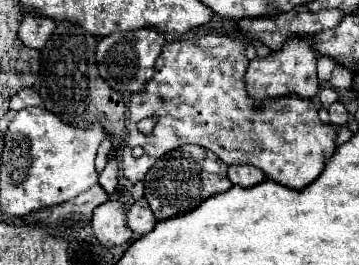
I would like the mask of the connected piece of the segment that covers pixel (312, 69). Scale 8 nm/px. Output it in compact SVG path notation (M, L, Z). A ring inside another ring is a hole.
M290 38L282 50L272 50L266 58L254 58L246 72L246 86L248 92L254 96L256 104L260 104L266 96L286 96L298 94L302 98L314 98L318 94L318 74L316 74L316 50L306 38ZM262 90L264 94L258 94Z

